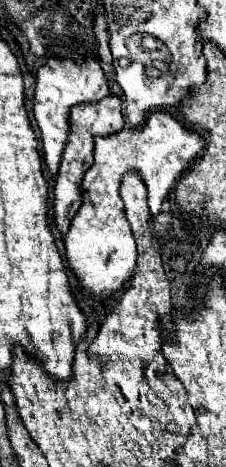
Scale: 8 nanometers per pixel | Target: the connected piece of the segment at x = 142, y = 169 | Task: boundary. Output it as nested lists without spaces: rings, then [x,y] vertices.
[[[161,111],[151,113],[141,129],[133,131],[125,127],[123,131],[113,133],[109,137],[95,137],[95,163],[83,177],[83,205],[73,217],[71,229],[65,235],[69,269],[75,273],[81,289],[89,295],[89,299],[103,303],[113,293],[123,291],[137,263],[135,239],[125,221],[125,209],[119,195],[123,175],[127,171],[139,173],[147,187],[151,215],[157,215],[169,189],[201,151],[203,139],[197,133],[183,127],[179,121],[175,121],[169,113]]]

